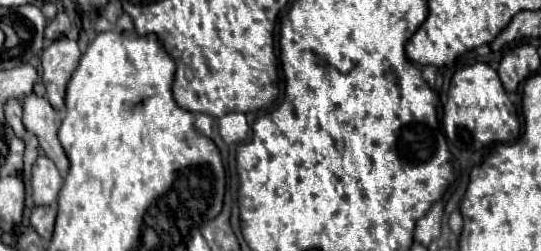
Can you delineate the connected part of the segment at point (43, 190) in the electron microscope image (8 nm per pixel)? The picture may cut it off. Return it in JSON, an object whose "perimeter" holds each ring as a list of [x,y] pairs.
{"perimeter":[[[39,157],[33,165],[31,185],[33,185],[35,205],[51,205],[59,195],[63,177],[59,175],[59,169],[55,167],[55,163],[51,159]]]}

